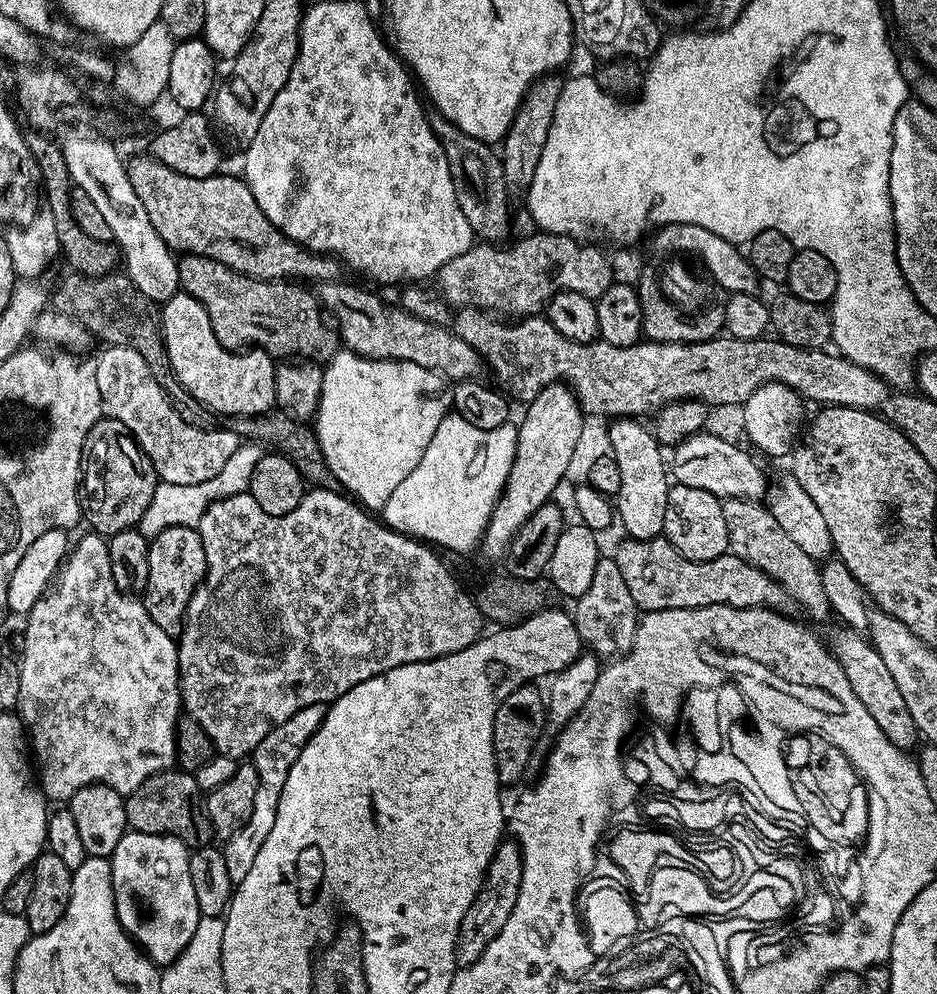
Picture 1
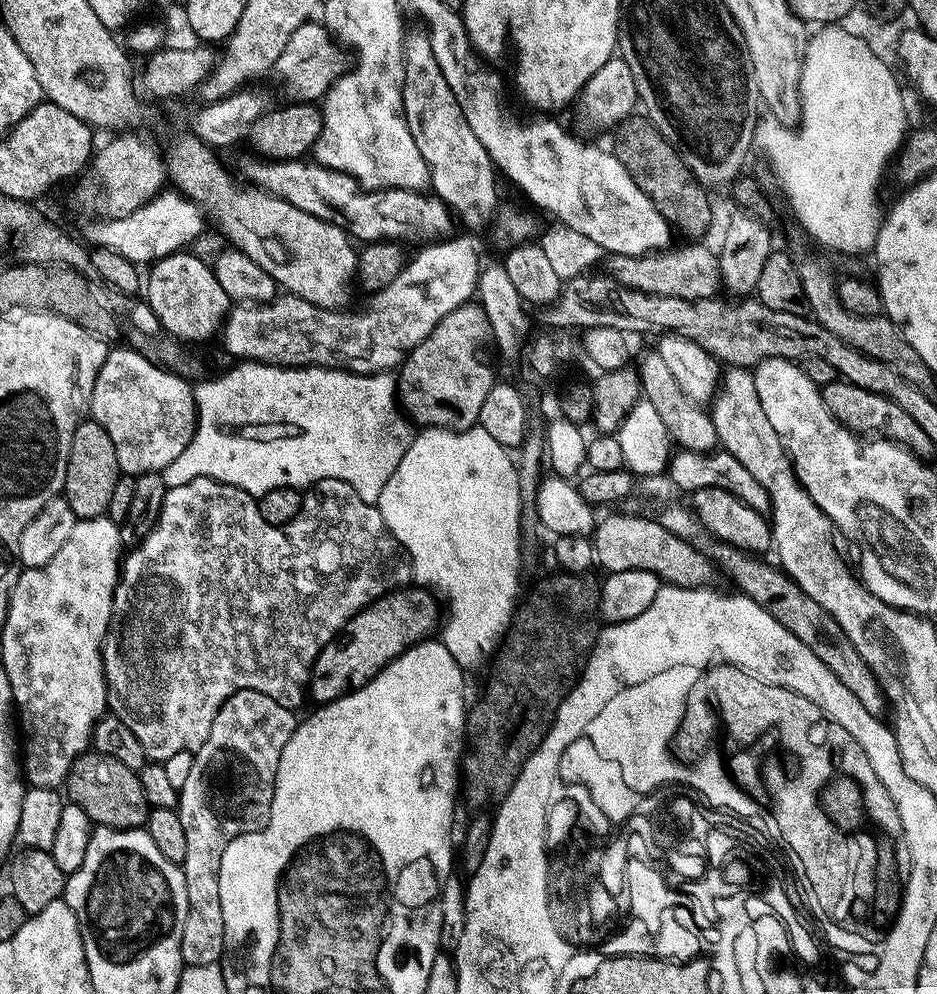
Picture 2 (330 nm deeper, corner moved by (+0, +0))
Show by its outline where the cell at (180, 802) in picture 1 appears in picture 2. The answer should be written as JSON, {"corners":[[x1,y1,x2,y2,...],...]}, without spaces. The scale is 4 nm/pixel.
{"corners":[[89,750,80,753,80,755,77,756,76,761,73,762,73,764,70,766,68,777,64,780,62,788,63,791,66,793,66,796,66,791,68,791,67,799,71,801,71,803,82,806,82,810,86,810,86,814,89,816,90,819,92,819,93,825,102,828,144,828,145,825,147,825,148,823,148,813,150,811,150,805,146,802,146,794,142,794,142,784,140,782,138,772,128,766,124,766,122,762,118,762,116,758,104,756,101,753,96,752,95,750]]}

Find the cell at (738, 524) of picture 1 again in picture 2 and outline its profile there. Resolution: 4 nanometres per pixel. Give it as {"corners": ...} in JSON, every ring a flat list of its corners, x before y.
{"corners":[[650,350,638,363,640,373,640,391,643,399,654,406,658,418,662,418,662,426,666,426,669,436,675,445,689,452,711,452,717,447,716,431,709,409,696,404,686,396,678,386,669,366,657,350]]}

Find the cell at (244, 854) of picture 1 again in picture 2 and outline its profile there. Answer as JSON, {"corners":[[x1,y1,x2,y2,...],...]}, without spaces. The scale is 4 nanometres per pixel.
{"corners":[[244,689,229,697,221,706,210,726,206,742,202,742,192,757,190,775,178,790,178,811,182,818,182,830,186,830,186,858,182,867,186,878,188,917,186,926,182,926,182,958,187,966,210,966,220,962,226,934,226,926,222,922,222,898,218,898,218,870,222,854,234,838,264,827,274,798,278,762,297,723,295,711,280,706,266,694]]}

